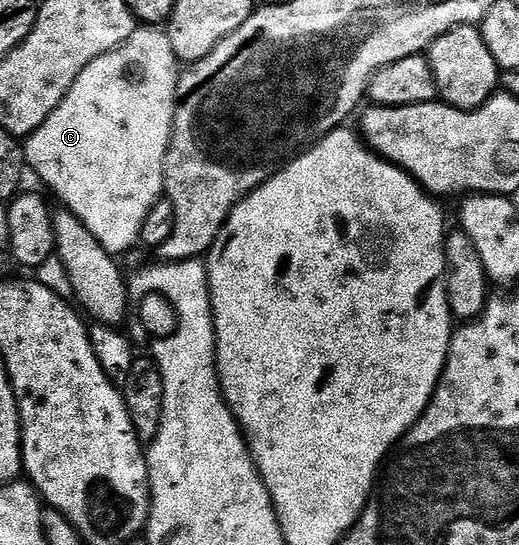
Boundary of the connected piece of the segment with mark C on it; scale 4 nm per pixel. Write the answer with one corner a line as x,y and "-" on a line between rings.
136,27
133,35
124,45
93,59
93,63
89,63
89,67
85,67
85,71
81,71
81,75
77,75
77,83
73,83
73,87
69,87
65,99
61,99
61,103
55,108
53,115
49,115
49,119
45,119
45,123
41,127
37,127
37,131
33,131
22,146
30,172
32,169
55,192
55,197
59,200
58,204
62,208
68,209
73,215
77,215
77,219
81,219
81,223
85,223
85,227
89,227
89,231
93,231
93,235
97,235
97,243
101,243
101,247
105,247
105,251
109,251
113,255
127,253
134,245
140,244
139,236
141,227
145,223
145,215
149,215
149,211
164,196
163,184
165,183
167,152
173,135
175,106
179,103
180,72
181,62
173,51
173,43
167,32
159,27

